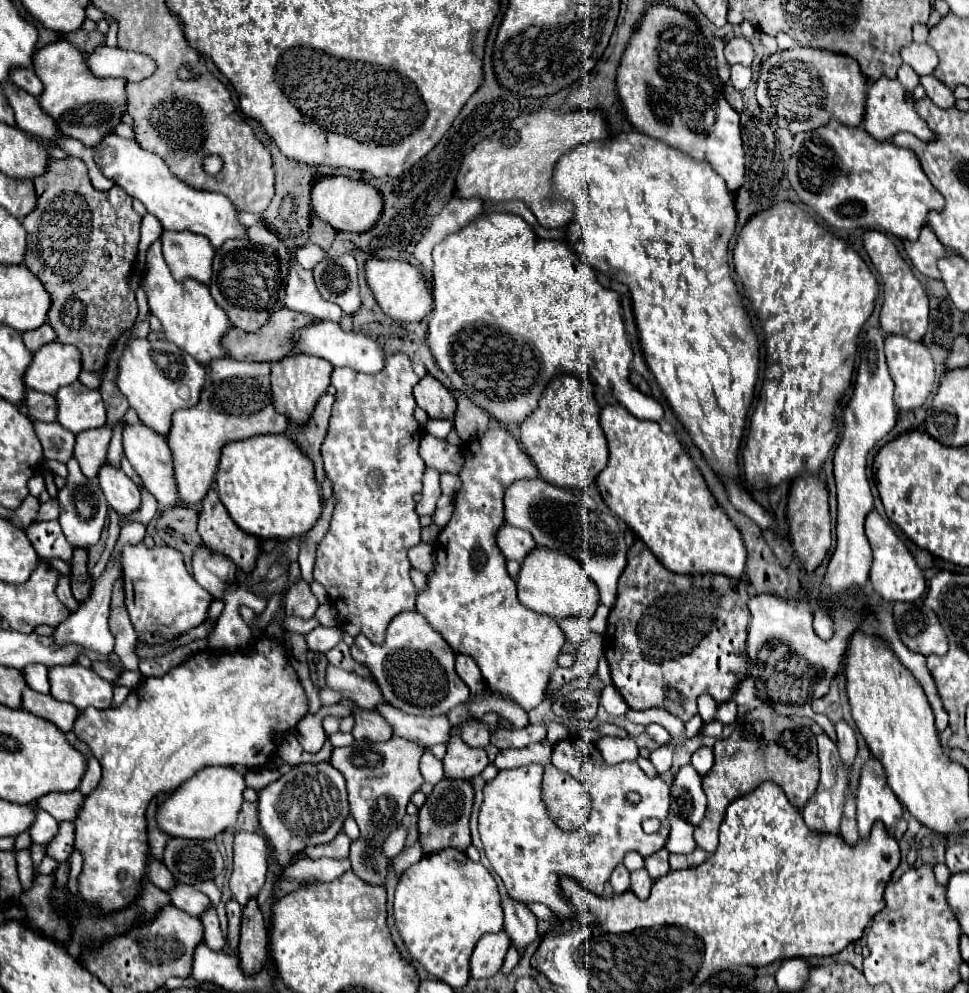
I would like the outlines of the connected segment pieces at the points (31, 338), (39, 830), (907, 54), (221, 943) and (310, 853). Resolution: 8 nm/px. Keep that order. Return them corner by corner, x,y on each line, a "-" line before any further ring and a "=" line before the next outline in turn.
43,325
43,327
35,329
35,331
23,333
23,343
25,343
25,347
29,347
33,353
35,353
37,349
41,349
43,345
53,343
55,339
57,339
57,333
53,331
51,325
=
39,811
37,813
37,821
33,823
31,827
31,841
37,843
37,845
45,845
55,833
57,833
57,821
45,813
45,811
=
909,43
901,49
903,53
903,63
907,63
909,67
915,69
915,73
919,75
929,75
939,63
937,53
933,49
929,49
927,43
=
211,907
209,913
201,915
201,921
205,925
205,945
211,947
213,951
221,951
225,947
225,937
223,937
223,931
219,927
219,919
217,919
215,909
=
341,831
331,843
325,845
315,845
305,849
305,855
311,859
319,859
319,857
333,857
333,859
343,859
349,855
349,837
345,837
345,833

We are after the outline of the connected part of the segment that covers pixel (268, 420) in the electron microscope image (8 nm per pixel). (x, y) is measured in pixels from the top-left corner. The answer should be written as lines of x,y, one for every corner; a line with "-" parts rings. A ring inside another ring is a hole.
233,377
207,383
201,393
201,401
195,407
179,409
173,415
173,427
167,435
167,443
175,459
175,479
179,485
181,503
187,507
197,507
203,501
217,473
225,443
255,435
279,435
285,433
287,425
289,419
273,409
269,377

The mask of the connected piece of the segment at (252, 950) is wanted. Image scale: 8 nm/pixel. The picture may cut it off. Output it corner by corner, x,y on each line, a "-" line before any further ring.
251,897
243,907
243,925
241,925
241,943
239,943
239,959
241,967
247,973
255,973
267,965
269,959
269,929
263,919
263,913

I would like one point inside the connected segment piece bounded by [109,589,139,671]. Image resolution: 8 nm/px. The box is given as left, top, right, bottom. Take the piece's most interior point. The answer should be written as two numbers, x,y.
125,637

